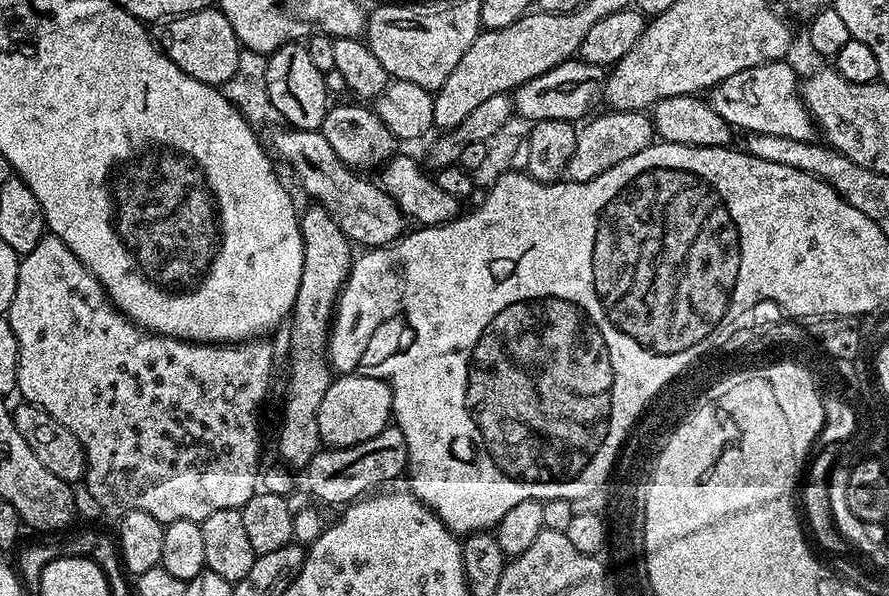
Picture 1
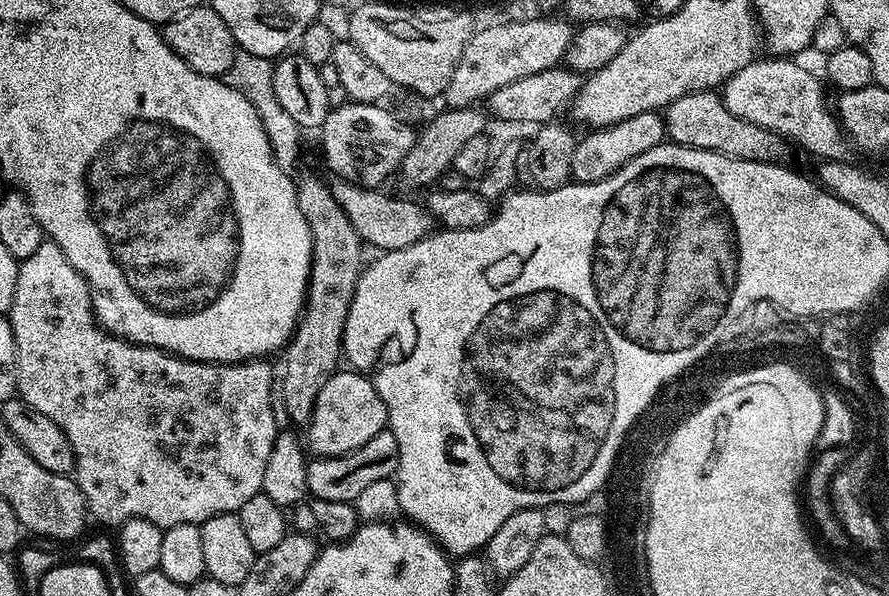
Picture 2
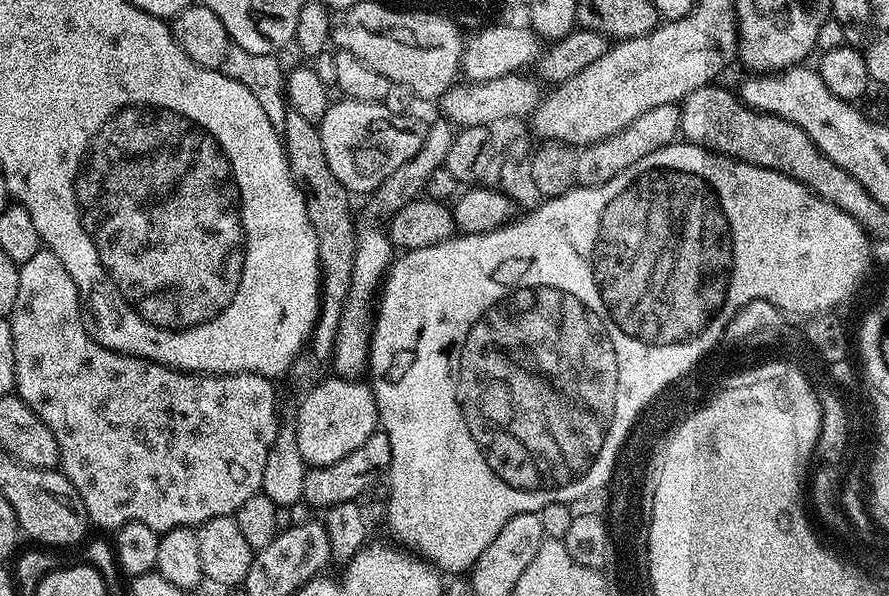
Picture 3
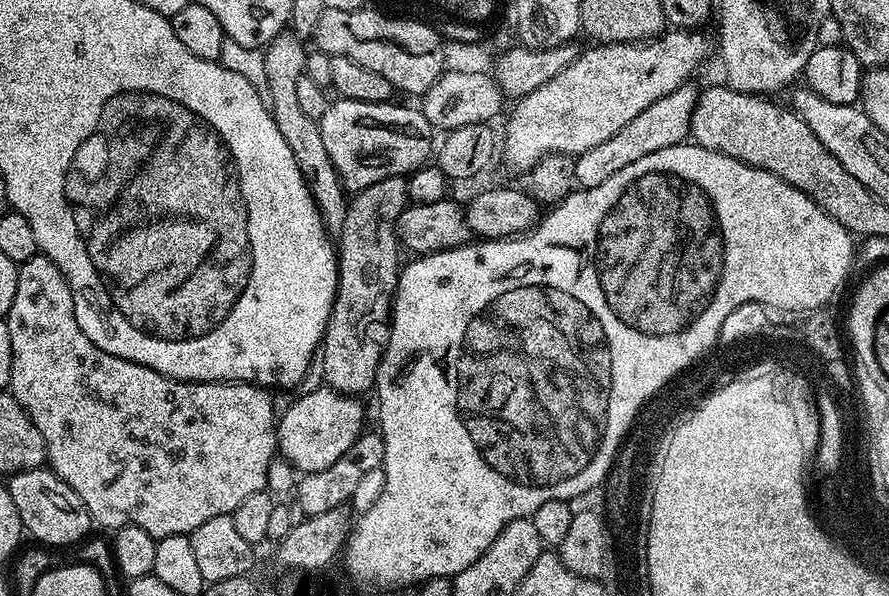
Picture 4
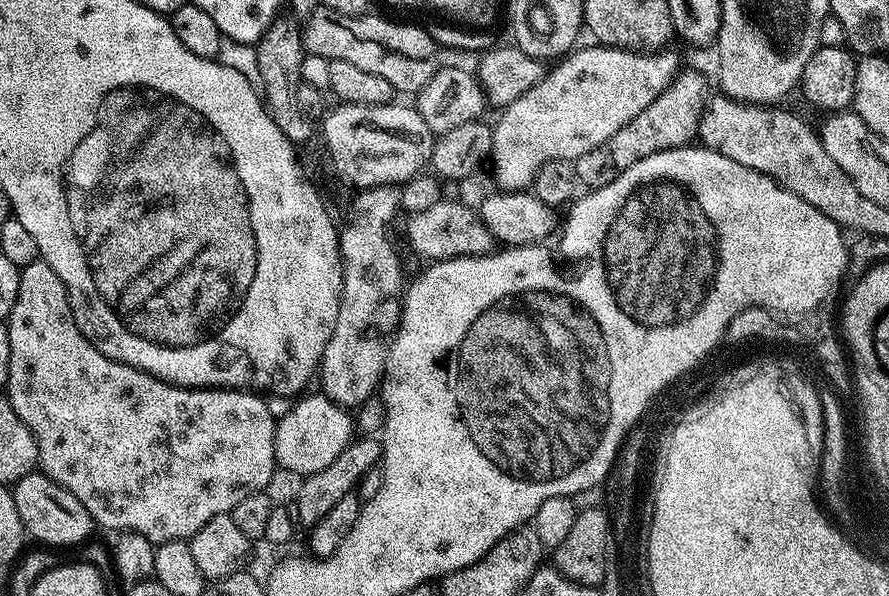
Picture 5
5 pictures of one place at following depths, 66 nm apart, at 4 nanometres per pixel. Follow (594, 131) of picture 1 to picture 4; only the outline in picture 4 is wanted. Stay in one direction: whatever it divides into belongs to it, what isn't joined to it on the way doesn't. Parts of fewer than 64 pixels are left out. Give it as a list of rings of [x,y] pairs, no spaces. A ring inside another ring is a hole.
[[[689,82],[678,86],[678,90],[658,98],[654,106],[646,106],[646,110],[638,114],[638,118],[626,122],[626,126],[622,126],[622,130],[618,130],[614,138],[606,138],[606,142],[579,153],[575,157],[574,166],[577,185],[581,189],[602,186],[606,178],[614,178],[618,170],[626,170],[630,162],[638,162],[638,158],[646,158],[646,154],[654,154],[658,150],[666,150],[675,144],[685,143],[692,131],[692,115],[698,95],[698,88],[694,85],[695,83]]]

